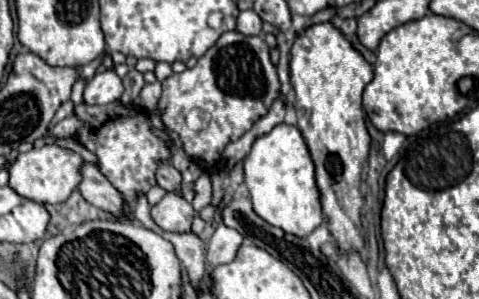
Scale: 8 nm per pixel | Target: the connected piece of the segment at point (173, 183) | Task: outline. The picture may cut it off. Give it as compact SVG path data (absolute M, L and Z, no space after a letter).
M162 160L158 170L156 170L156 182L168 190L168 192L178 192L180 190L180 182L182 182L182 176L180 172L172 166L170 160Z

